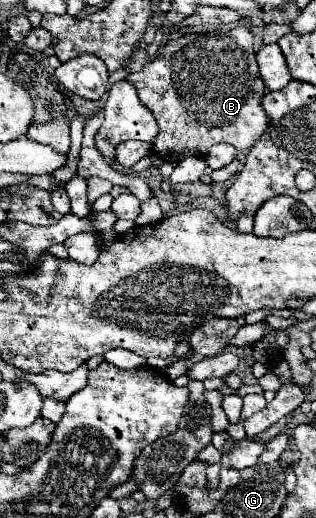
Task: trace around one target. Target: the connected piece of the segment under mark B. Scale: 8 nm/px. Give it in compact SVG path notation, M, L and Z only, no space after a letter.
M243 24L203 34L197 32L181 34L175 40L169 40L161 48L159 56L151 60L141 72L129 74L127 82L131 82L137 88L139 100L153 112L159 124L159 134L151 144L151 148L153 154L157 154L167 162L179 162L185 156L203 158L209 152L209 148L219 142L233 144L237 150L249 150L269 126L269 118L261 104L265 96L265 84L259 76L255 60L253 34L249 26Z

